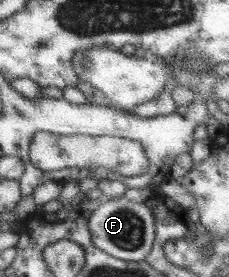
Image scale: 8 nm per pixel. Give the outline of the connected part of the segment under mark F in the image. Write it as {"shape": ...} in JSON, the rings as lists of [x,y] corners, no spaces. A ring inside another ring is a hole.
{"shape":[[[126,198],[105,199],[88,218],[92,240],[96,247],[120,260],[144,261],[150,254],[155,240],[155,219],[145,203]]]}

